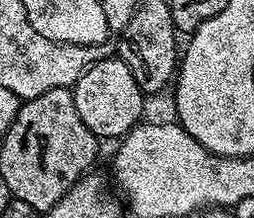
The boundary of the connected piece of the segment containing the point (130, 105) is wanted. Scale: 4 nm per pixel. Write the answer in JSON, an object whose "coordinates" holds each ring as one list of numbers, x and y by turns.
{"coordinates":[[112,55,104,61,90,65,81,75,81,79,77,79,73,92,77,115,81,115,81,123,85,123,85,127,89,127,89,131,93,131,96,138,122,139,130,129,140,124,144,116,142,113,145,95,141,87,137,87,133,71,129,71,129,67,125,67,125,63,120,61,118,56]]}

